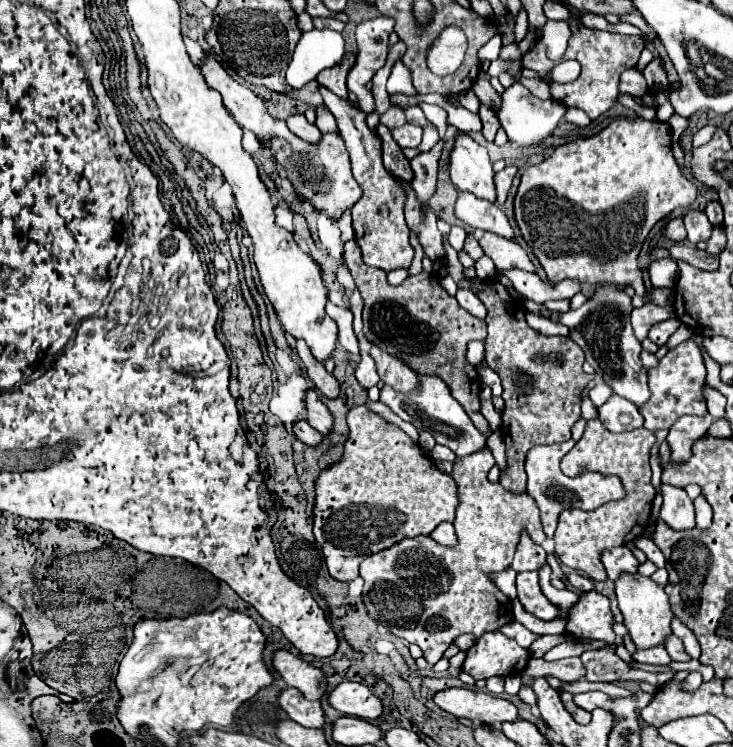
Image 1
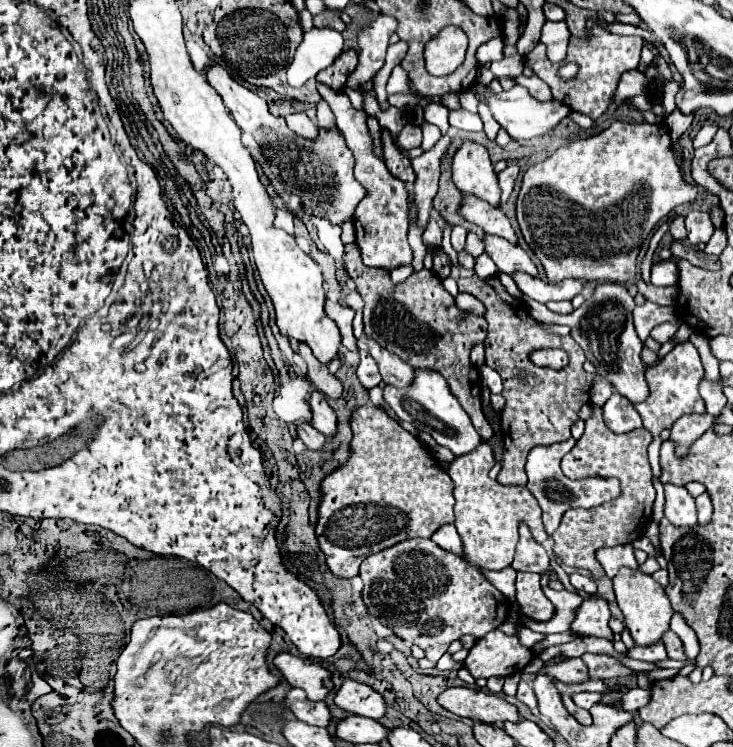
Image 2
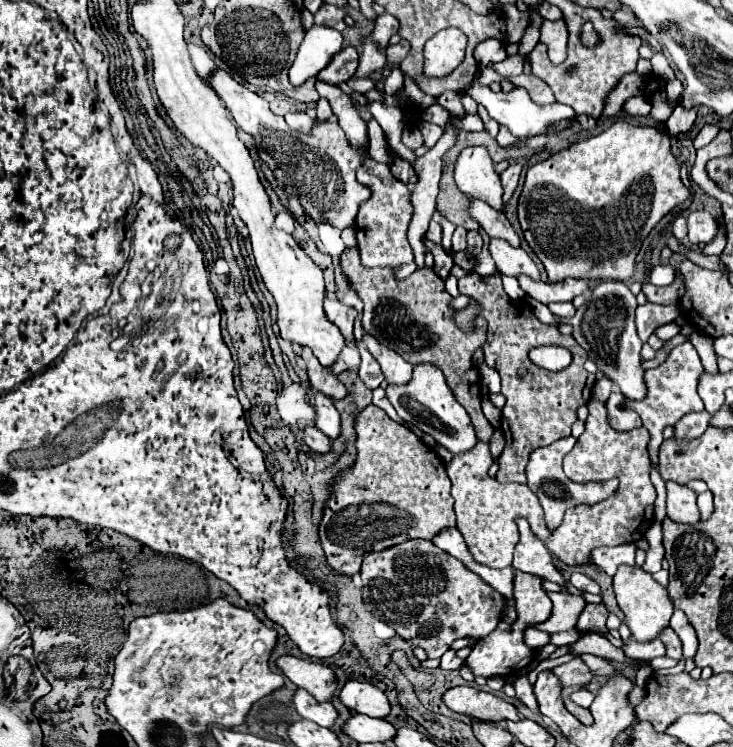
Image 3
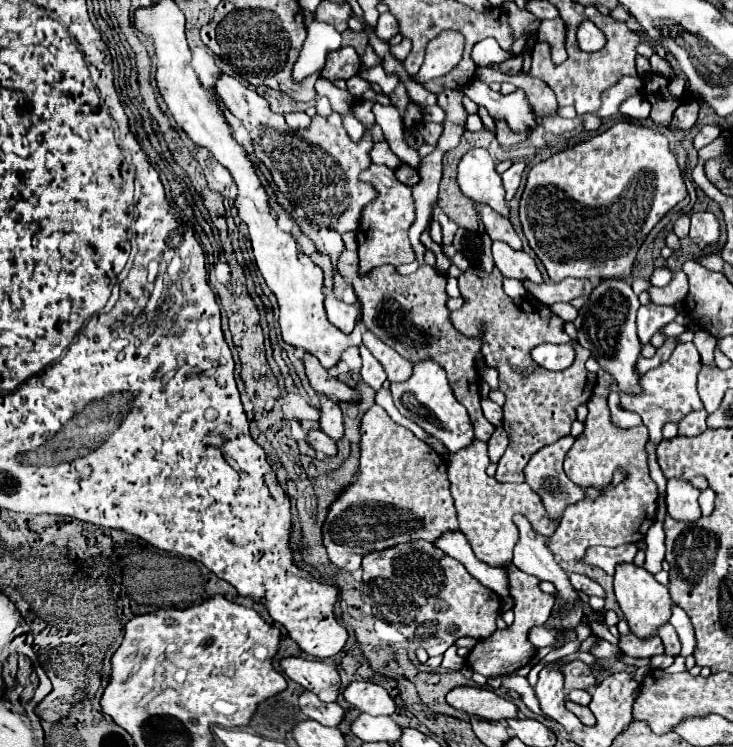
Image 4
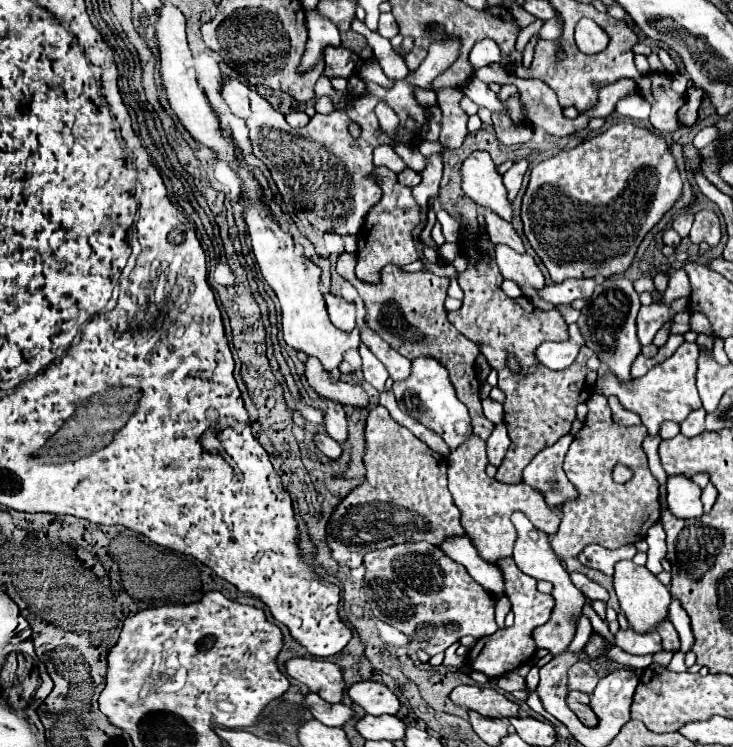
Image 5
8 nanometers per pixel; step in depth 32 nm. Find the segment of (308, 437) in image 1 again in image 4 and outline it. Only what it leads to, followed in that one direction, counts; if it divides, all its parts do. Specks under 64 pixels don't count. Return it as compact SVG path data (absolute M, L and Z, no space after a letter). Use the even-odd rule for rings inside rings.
M312 430L310 432L310 444L312 448L318 452L318 454L324 454L324 456L336 456L338 454L338 446L332 438L328 438L324 432L320 430Z

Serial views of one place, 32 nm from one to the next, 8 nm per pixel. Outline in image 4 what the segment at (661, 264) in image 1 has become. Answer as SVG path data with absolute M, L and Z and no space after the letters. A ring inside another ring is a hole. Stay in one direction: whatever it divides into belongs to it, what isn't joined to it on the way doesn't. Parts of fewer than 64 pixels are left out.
M656 268L652 274L652 284L658 288L664 288L672 278L672 270L670 268Z

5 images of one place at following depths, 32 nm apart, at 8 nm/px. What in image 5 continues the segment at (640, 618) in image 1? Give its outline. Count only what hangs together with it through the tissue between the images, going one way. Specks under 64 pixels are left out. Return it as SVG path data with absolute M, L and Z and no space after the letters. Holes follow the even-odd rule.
M632 560L618 562L614 566L614 590L618 594L622 612L626 614L632 630L636 630L636 632L644 634L668 616L668 604L670 604L672 596L670 596L668 588L646 566L636 566Z

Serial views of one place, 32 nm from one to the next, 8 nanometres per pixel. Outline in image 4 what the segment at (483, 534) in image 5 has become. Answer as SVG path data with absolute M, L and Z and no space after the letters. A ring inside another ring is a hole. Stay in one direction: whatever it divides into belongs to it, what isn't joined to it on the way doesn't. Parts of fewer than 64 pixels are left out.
M474 438L470 446L462 448L462 482L452 484L456 486L454 504L458 510L460 530L468 538L476 556L482 556L482 562L490 566L504 566L512 560L512 548L516 544L516 526L512 522L512 516L516 512L524 514L530 520L532 528L546 538L556 532L558 522L548 516L542 498L528 484L500 484L486 474L488 464L490 462L486 442Z

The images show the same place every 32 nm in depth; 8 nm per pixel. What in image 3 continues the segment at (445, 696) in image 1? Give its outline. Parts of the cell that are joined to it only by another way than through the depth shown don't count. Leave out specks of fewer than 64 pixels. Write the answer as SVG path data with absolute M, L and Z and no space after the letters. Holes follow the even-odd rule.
M458 686L448 690L444 694L444 704L448 704L454 712L486 722L518 720L518 710L514 704L492 692L476 690L474 686Z

